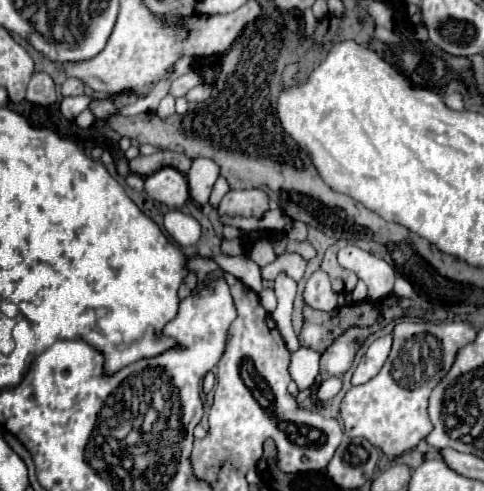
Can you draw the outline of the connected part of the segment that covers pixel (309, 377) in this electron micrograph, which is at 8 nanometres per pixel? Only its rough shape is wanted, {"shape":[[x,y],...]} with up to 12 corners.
{"shape":[[299,346],[291,352],[289,374],[299,390],[319,374],[319,354]]}

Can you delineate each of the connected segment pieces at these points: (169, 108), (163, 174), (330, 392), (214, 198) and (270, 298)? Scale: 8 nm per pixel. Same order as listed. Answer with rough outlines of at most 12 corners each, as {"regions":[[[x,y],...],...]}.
{"regions":[[[165,96],[157,108],[157,116],[167,120],[175,114],[175,98]],[[175,168],[145,178],[145,192],[169,206],[189,200],[187,178]],[[329,378],[317,389],[320,401],[332,399],[342,387],[342,380]],[[223,176],[217,178],[213,186],[211,206],[221,202],[227,192],[229,192],[229,184]],[[271,288],[259,294],[267,312],[277,306],[275,292]]]}

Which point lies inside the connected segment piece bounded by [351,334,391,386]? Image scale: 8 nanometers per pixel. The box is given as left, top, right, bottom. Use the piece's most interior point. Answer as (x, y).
(376, 354)

